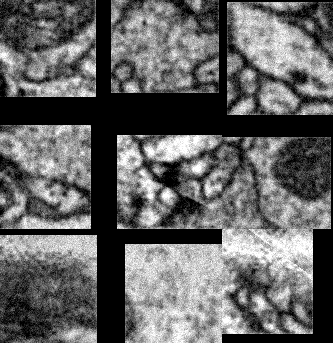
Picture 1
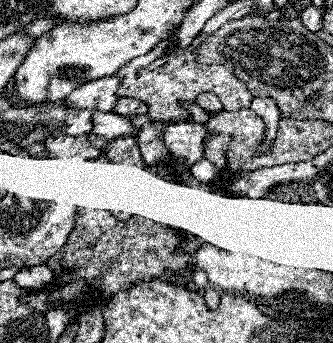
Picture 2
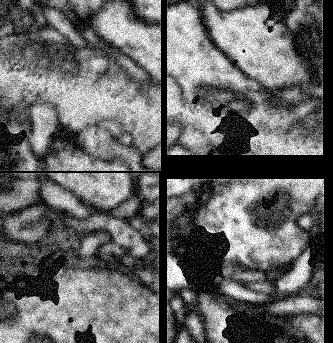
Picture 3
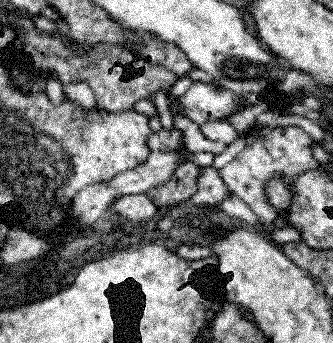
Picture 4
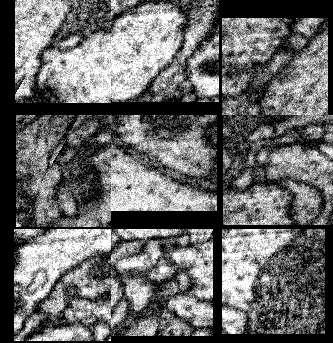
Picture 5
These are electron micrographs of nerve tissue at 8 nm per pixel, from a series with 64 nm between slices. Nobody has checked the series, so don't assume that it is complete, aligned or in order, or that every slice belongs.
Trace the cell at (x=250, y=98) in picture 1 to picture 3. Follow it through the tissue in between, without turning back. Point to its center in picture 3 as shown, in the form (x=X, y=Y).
(x=148, y=188)

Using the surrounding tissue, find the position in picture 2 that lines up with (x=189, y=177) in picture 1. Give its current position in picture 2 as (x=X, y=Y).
(x=151, y=166)

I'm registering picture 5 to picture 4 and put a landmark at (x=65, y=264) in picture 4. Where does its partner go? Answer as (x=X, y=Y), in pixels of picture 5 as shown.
(x=168, y=149)

